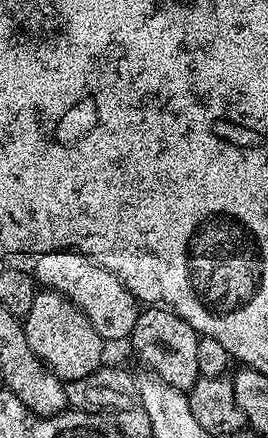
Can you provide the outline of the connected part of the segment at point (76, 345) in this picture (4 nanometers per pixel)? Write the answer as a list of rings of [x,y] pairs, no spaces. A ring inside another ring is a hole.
[[[52,290],[38,291],[35,302],[31,302],[31,310],[23,318],[25,333],[27,334],[27,343],[31,350],[42,362],[44,362],[53,373],[63,381],[78,380],[79,378],[88,378],[95,374],[97,368],[102,367],[105,356],[106,341],[102,340],[101,335],[87,322],[87,314],[83,314],[72,302],[65,296],[60,296]]]

